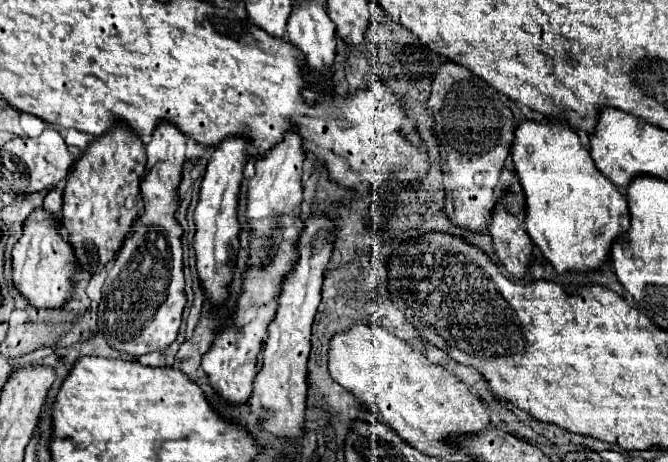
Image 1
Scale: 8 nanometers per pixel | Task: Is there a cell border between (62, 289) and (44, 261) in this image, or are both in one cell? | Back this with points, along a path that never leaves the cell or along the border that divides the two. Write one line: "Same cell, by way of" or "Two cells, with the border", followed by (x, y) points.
Same cell, by way of (65, 287), (56, 277)

